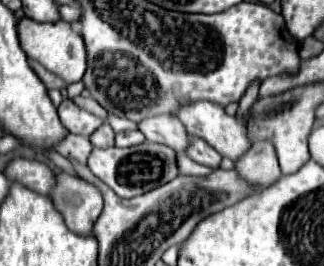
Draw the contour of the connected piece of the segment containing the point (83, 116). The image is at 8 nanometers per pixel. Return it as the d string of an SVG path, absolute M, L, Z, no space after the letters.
M64 99L60 105L58 105L58 115L60 115L60 121L62 125L70 131L70 133L78 133L78 135L90 135L94 133L102 121L94 115L88 115L88 111L82 111L80 107L76 107L70 99Z

